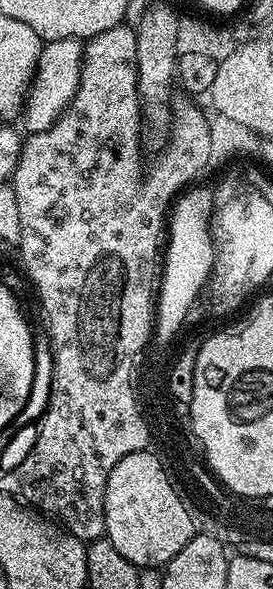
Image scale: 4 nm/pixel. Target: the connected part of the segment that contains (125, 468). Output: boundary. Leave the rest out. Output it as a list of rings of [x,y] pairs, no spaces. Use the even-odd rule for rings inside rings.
[[[148,449],[131,452],[111,468],[111,476],[105,485],[105,537],[119,553],[127,556],[138,568],[161,568],[189,543],[195,533],[193,518],[185,507],[183,499],[177,495],[178,487],[165,474],[161,474],[161,466],[147,458]]]

